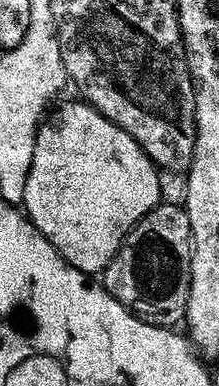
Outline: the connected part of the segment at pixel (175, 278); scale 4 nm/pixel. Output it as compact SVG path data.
M162 202L125 235L125 241L105 267L103 287L145 324L173 328L187 316L192 257L191 222L184 207Z

